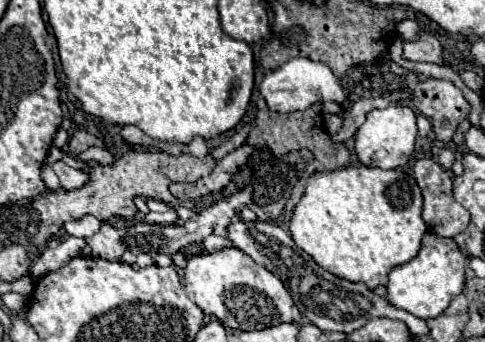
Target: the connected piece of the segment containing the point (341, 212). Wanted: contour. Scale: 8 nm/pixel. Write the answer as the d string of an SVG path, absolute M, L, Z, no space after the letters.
M339 168L329 174L319 174L307 184L307 192L295 206L293 218L289 222L291 238L295 244L305 250L321 268L327 268L331 274L349 280L363 282L367 288L385 286L387 274L419 254L421 238L427 234L427 224L421 218L423 198L421 190L409 174L401 170L381 170L381 168Z

